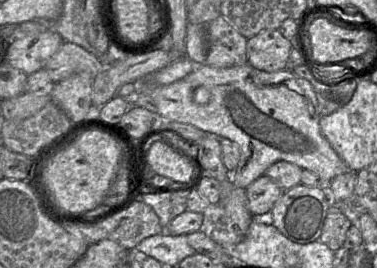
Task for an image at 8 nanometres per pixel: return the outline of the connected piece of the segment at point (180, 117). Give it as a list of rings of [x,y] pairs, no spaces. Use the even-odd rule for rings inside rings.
[[[249,63],[228,68],[201,64],[184,78],[170,85],[147,87],[144,94],[137,95],[137,106],[153,109],[163,120],[187,123],[237,143],[240,149],[240,161],[236,170],[230,173],[233,184],[240,188],[246,189],[277,161],[294,163],[328,180],[350,170],[322,134],[321,115],[314,87],[293,71],[265,72]],[[200,86],[206,87],[211,93],[208,104],[200,105],[193,99],[195,89]]]

